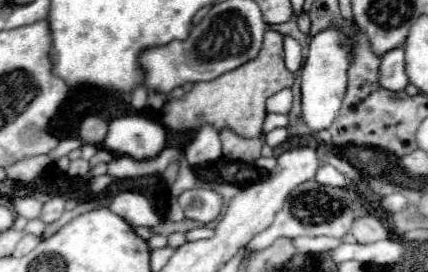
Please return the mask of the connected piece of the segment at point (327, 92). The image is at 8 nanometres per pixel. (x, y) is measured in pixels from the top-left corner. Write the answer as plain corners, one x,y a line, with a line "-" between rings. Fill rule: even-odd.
334,28
316,34
310,42
310,54
302,68
302,120
314,132
328,128
340,114
346,92
346,70
350,64
350,48
344,44
346,36

